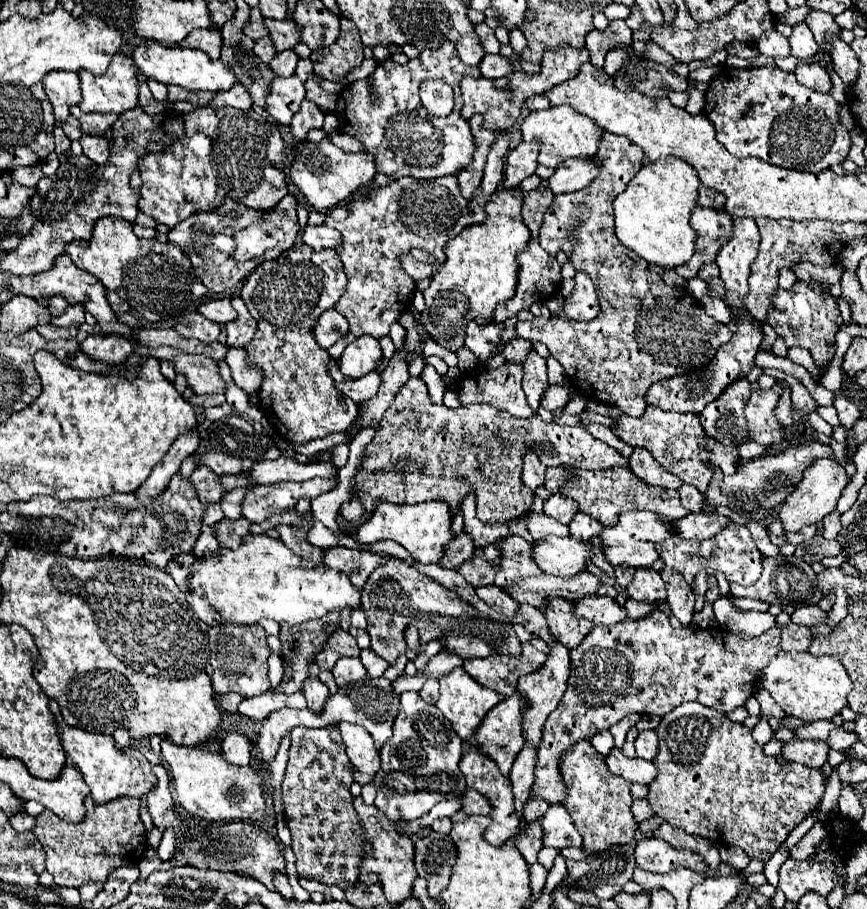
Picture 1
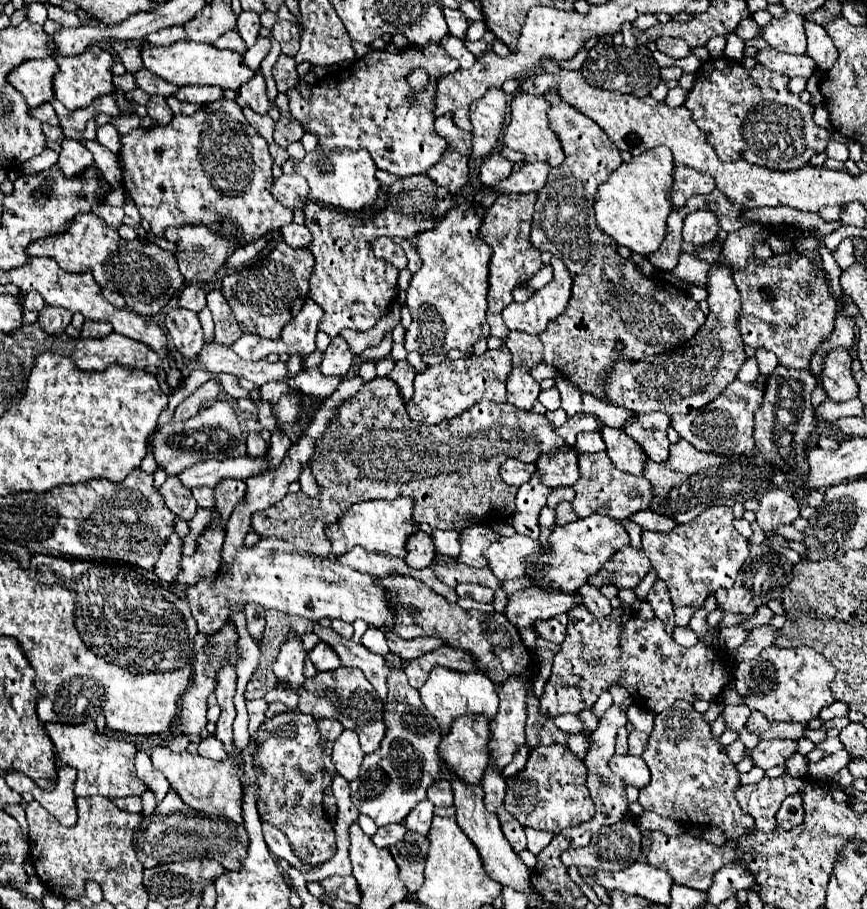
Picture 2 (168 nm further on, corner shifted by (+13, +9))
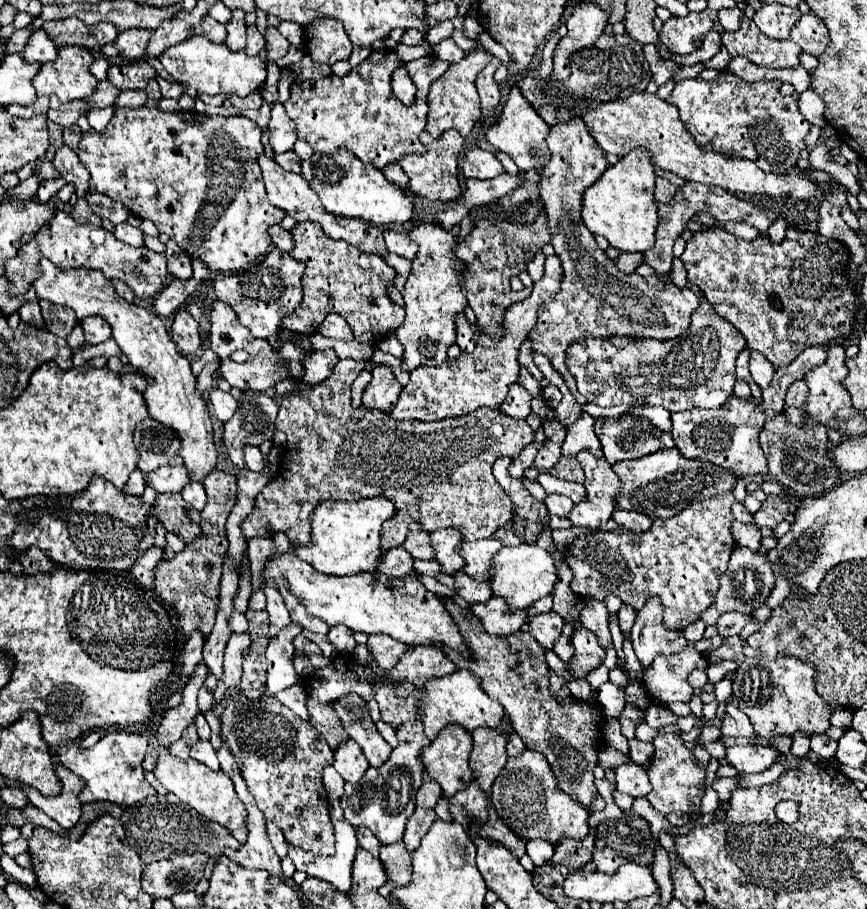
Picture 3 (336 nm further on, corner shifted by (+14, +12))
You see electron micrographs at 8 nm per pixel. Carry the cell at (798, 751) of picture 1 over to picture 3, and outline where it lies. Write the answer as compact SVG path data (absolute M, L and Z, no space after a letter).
M730 746L726 750L728 762L738 770L738 772L764 772L770 768L780 752L774 746Z

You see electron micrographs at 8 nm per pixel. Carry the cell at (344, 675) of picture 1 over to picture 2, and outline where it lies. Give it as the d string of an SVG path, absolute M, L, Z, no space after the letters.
M317 643L307 657L313 661L313 665L317 667L317 671L333 671L337 667L341 667L341 661L337 657L337 653L333 653L333 649L325 643Z

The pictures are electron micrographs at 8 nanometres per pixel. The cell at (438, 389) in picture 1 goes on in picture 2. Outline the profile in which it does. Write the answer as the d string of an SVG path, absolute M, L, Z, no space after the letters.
M395 361L395 367L389 373L389 379L393 379L397 383L397 387L401 389L403 401L409 401L413 397L413 377L415 377L415 373L417 371L407 361Z

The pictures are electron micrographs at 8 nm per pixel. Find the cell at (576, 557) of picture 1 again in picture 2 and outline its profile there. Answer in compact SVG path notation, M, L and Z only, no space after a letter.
M517 533L493 541L493 545L485 549L485 559L489 561L489 569L497 579L517 579L523 577L523 573L527 571L527 565L521 559L533 555L539 547L539 541L533 541Z

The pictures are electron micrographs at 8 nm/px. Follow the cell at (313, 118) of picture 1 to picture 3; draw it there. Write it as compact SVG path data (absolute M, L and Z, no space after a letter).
M276 102L272 106L272 118L270 118L268 130L270 130L270 146L274 148L276 154L292 150L292 146L296 142L296 126L294 126L292 118L288 118L284 104Z

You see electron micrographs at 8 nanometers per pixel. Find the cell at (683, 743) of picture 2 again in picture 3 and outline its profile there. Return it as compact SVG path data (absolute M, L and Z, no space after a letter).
M660 730L652 744L654 744L654 754L648 766L652 792L646 796L650 804L664 816L672 812L684 812L684 814L700 812L702 796L704 796L702 786L706 782L706 768L694 758L692 750L686 748L686 742L682 740L682 732L680 730L676 732Z

